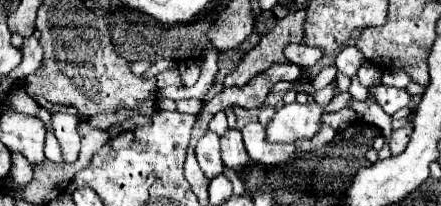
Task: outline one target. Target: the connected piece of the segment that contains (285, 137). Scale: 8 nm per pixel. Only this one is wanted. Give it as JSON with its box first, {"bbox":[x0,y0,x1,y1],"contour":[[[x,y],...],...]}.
{"bbox":[267,103,325,143],"contour":[[[291,103],[281,107],[267,125],[267,139],[275,143],[295,143],[299,139],[311,139],[321,129],[321,117],[325,109],[317,103],[299,105]]]}

